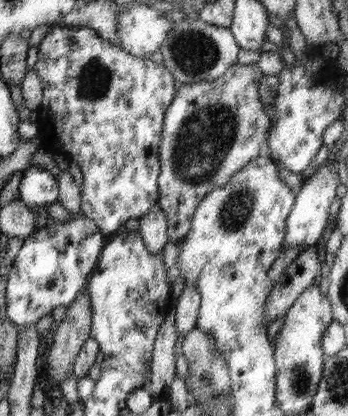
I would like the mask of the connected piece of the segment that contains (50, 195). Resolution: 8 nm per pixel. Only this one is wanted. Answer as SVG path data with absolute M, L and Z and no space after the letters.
M32 165L23 172L18 197L27 207L53 203L57 199L57 179L45 168Z

